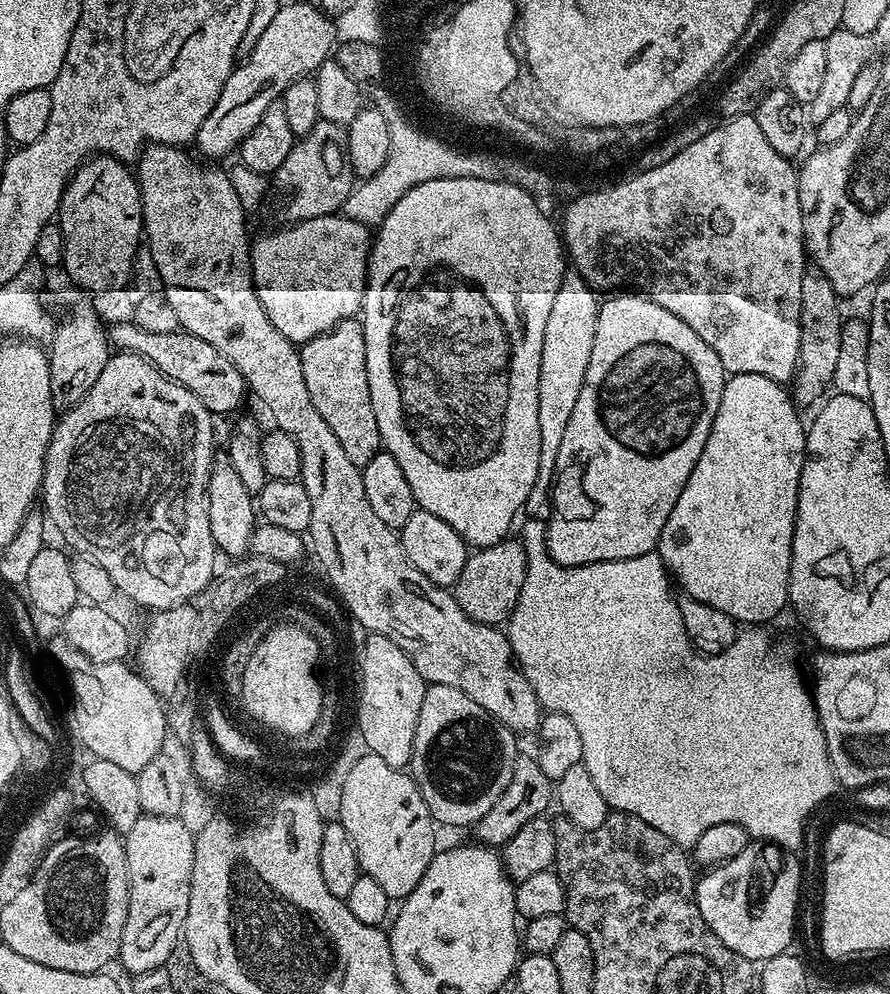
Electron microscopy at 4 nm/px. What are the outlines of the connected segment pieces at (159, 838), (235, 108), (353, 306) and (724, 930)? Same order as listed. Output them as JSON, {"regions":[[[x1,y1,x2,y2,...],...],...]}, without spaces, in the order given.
{"regions":[[[141,814,138,822,130,826,130,830,123,837,123,842,128,867,128,909,126,910,126,926,122,930,118,964,121,964,128,974,135,974,165,967,169,963,167,960,171,958,176,944,178,948,181,943,184,919,190,906,196,838,175,816]],[[281,3,270,27,247,53,245,60,248,61,237,63,232,69,226,78,226,86,222,86,222,94,218,94,214,110,206,114,206,122,202,122,194,141,195,147,200,147,199,155,204,158,228,156,231,152,233,155,250,130,258,126,258,118,281,99,287,87,298,79,311,77,333,55,338,39,332,24,335,24,333,17,315,3]],[[343,214,319,216,284,226,281,232,260,236,251,241,252,282,256,293,274,326,286,334,286,338,299,346,307,340,326,334,337,328,343,320,361,315,364,307,364,291,368,285,368,258,374,239,369,225,354,221]],[[750,842,746,846,746,850,742,850,742,854,738,854,734,858,725,860,722,864,717,864,704,877,696,880,696,905,702,914,702,918,706,922,706,926,710,926,710,930,714,930,714,934,718,934,718,938,727,948,734,950,734,954,738,954,742,958,753,962,763,962,781,956,784,952,789,951,793,946,792,935,796,932,796,907,800,904,800,864,796,861,797,857,791,852,785,852,784,849,778,847,777,844,767,842]]]}

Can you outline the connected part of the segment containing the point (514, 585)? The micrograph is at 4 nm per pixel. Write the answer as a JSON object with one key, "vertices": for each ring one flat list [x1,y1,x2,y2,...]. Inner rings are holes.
{"vertices":[[505,538,494,546,473,551,469,555,466,566,462,566,462,574,454,585,454,595,458,606,462,608,474,622,500,626,512,615,514,606,518,602,518,594,522,590,522,578,526,578,526,554,519,539]]}

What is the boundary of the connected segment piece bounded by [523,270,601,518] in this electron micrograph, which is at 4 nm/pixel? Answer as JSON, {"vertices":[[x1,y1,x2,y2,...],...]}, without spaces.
{"vertices":[[574,270,565,271,542,338,542,366,538,374,538,431,542,437,542,450,538,454,538,478,534,478,534,486,523,506,523,511,532,518,543,517,550,508,558,449,562,446,566,422,570,422,570,414,574,414,578,390,582,390,582,382,586,378,586,366,590,366,590,350,594,350,600,306,596,289,591,288]]}

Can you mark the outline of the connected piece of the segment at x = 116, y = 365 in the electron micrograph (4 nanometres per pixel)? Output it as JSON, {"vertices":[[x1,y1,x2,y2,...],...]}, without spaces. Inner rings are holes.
{"vertices":[[117,351,117,352,116,352,116,353,115,353,115,354,112,354,112,355,109,355,109,358,108,358,108,361,107,361,107,362,106,362,106,370,102,370,102,375,101,375,101,376,100,376,100,377,98,377,98,382,94,382,94,386,90,386,90,390,89,390,89,391,88,391,88,393,87,393,87,394,86,394,86,398,82,398,82,402,78,402,78,403,77,403,77,404,75,404,75,406,73,406,73,407,72,407,72,408,70,408,70,409,68,409,68,411,67,411,67,412,65,412,65,413,63,413,63,415,61,415,61,416,60,416,60,417,59,417,59,419,57,419,57,420,56,420,56,421,55,421,55,424,54,424,54,427,53,427,53,430,52,430,52,437,51,437,51,438,50,438,50,442,49,442,49,443,48,443,48,449,47,449,47,450,46,450,46,458,45,458,45,459,44,459,44,483,43,483,43,485,42,485,42,504,43,504,43,500,44,500,44,508,45,508,45,510,46,510,46,511,48,511,48,516,49,516,49,517,48,517,48,516,47,516,47,519,48,519,48,520,49,520,49,521,50,521,50,524,51,524,51,520,50,520,50,519,52,519,52,524,53,524,53,526,54,526,54,527,56,527,56,528,57,528,57,530,58,530,58,531,60,531,60,532,61,532,61,534,62,534,62,535,64,535,64,540,65,540,65,542,64,542,64,541,63,541,63,543,64,543,64,544,65,544,65,545,67,545,67,547,68,547,68,548,69,548,69,549,72,549,72,548,76,548,76,549,72,549,72,550,75,550,75,551,76,551,76,552,77,552,77,553,79,553,79,555,82,555,82,556,89,556,89,557,90,557,90,558,91,558,91,559,92,559,92,560,93,560,93,561,94,561,94,562,98,562,98,566,102,566,102,570,106,570,106,574,110,574,110,578,111,578,111,579,112,579,112,581,113,581,113,582,114,582,114,586,115,586,115,587,116,587,116,590,117,590,117,593,120,593,120,594,123,594,123,592,125,592,125,594,126,594,126,595,128,595,128,596,129,596,129,598,130,598,130,599,132,599,132,600,133,600,133,602,134,602,134,603,136,603,136,604,142,604,142,605,143,605,143,606,144,606,144,607,146,607,146,608,152,608,152,609,151,609,151,610,163,610,163,609,165,609,165,608,176,608,176,607,178,607,178,606,179,606,179,604,187,604,187,603,189,603,189,601,191,601,191,600,192,600,192,599,193,599,193,598,196,598,196,597,197,597,197,596,198,596,198,595,199,595,199,593,200,593,200,592,201,592,201,591,202,591,202,589,203,589,203,588,204,588,204,587,206,587,206,585,207,585,207,584,208,584,208,583,209,583,209,582,211,582,211,580,212,580,212,577,213,577,213,575,214,575,214,573,215,573,215,572,216,572,216,571,217,571,217,568,218,568,218,565,217,565,217,566,216,566,216,556,217,556,217,557,218,557,218,549,217,549,217,547,216,547,216,543,215,543,215,542,214,542,214,538,213,538,213,537,212,537,212,535,211,535,211,534,210,534,210,514,209,514,209,513,208,513,208,483,209,483,209,482,210,482,210,474,211,474,211,473,212,473,212,461,213,461,213,459,214,459,214,453,215,453,215,452,216,452,216,451,217,451,217,449,216,449,216,450,215,450,215,448,216,448,216,436,215,436,215,434,214,434,214,433,212,433,212,420,214,420,214,416,213,416,213,413,211,413,211,412,209,412,209,410,208,410,208,408,207,408,207,407,206,407,206,406,202,406,202,402,198,402,198,398,194,398,194,394,190,394,190,390,186,390,186,386,182,386,182,385,181,385,181,384,179,384,179,383,178,383,178,382,174,382,174,381,173,381,173,380,171,380,171,379,170,379,170,378,166,378,166,377,165,377,165,376,163,376,163,374,161,374,161,372,159,372,159,370,158,370,158,369,157,369,157,368,156,368,156,367,155,367,155,366,153,366,153,364,151,364,151,362,149,362,149,361,148,361,148,360,147,360,147,359,146,359,146,358,142,358,142,357,141,357,141,356,139,356,139,355,138,355,138,354,134,354,134,353,133,353,133,352,121,352,121,351]]}

